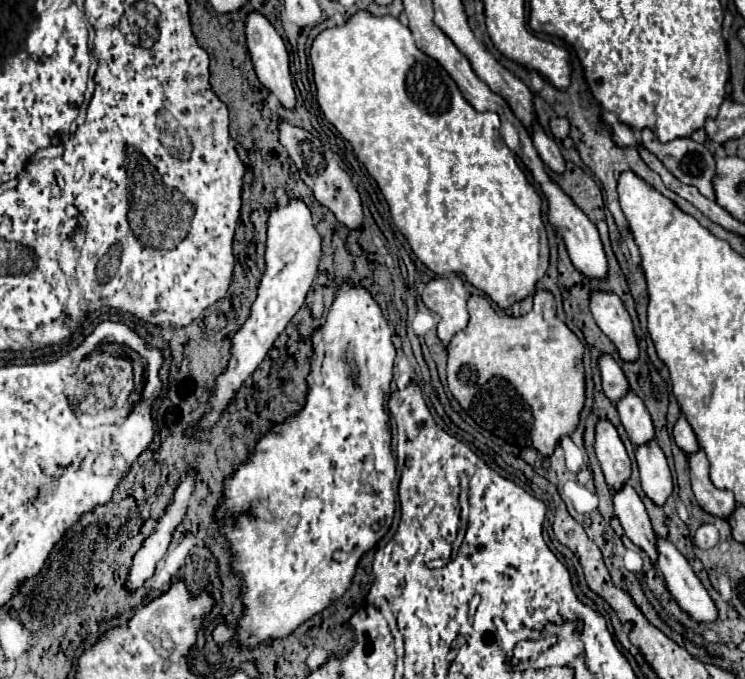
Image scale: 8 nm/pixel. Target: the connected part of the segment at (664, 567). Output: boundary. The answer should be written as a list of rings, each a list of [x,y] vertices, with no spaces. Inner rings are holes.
[[[657,537],[657,569],[663,573],[667,589],[677,599],[679,607],[695,621],[715,621],[717,609],[707,589],[693,573],[689,561],[677,551],[677,547]]]

